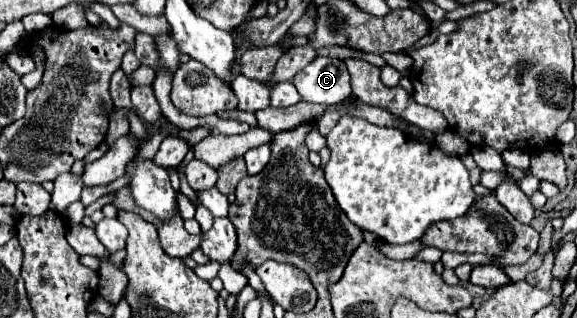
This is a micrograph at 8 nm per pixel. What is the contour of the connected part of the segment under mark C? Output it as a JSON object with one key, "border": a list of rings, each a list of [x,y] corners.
{"border":[[[315,58],[309,66],[299,70],[291,80],[305,102],[339,104],[351,96],[351,80],[343,60]]]}

